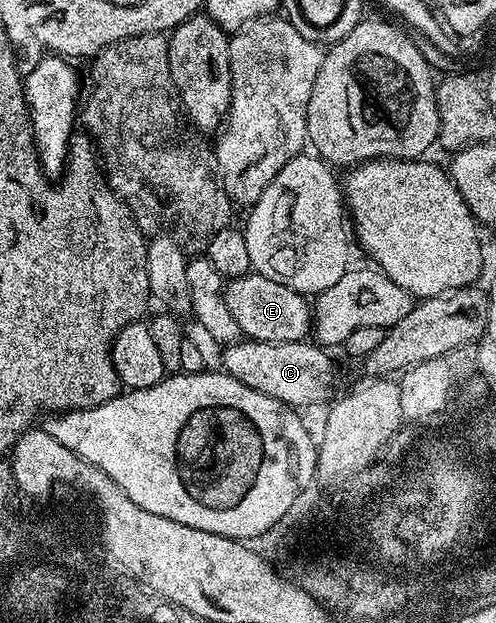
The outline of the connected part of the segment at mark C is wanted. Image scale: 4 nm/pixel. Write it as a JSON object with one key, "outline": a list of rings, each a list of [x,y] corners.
{"outline":[[[246,339],[229,344],[223,351],[226,352],[222,355],[221,370],[248,385],[248,389],[268,393],[268,397],[276,397],[276,401],[295,409],[310,407],[313,403],[325,404],[331,398],[334,363],[330,360],[331,352],[317,342],[260,343],[256,339]]]}

